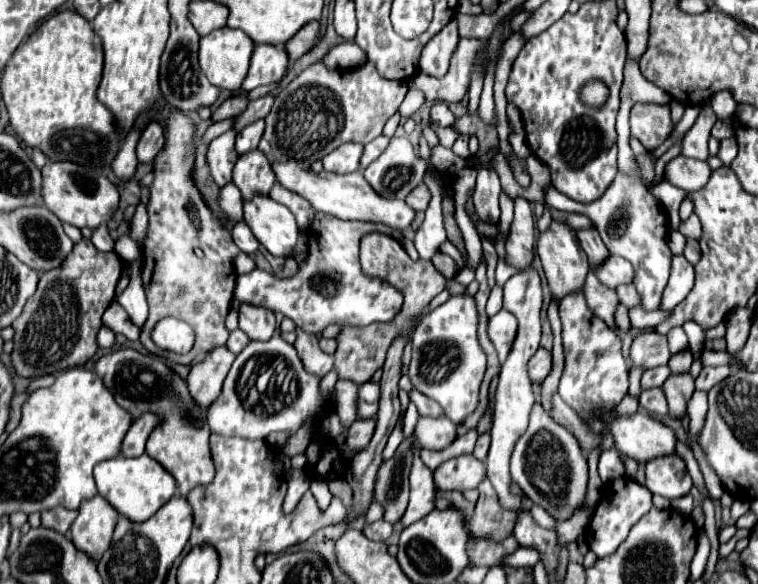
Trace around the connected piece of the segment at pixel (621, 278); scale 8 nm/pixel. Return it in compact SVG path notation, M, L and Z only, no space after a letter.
M612 255L610 259L606 259L604 265L598 267L598 271L594 271L596 277L610 289L622 285L622 283L632 283L634 279L634 267L630 267L630 263L622 257Z

